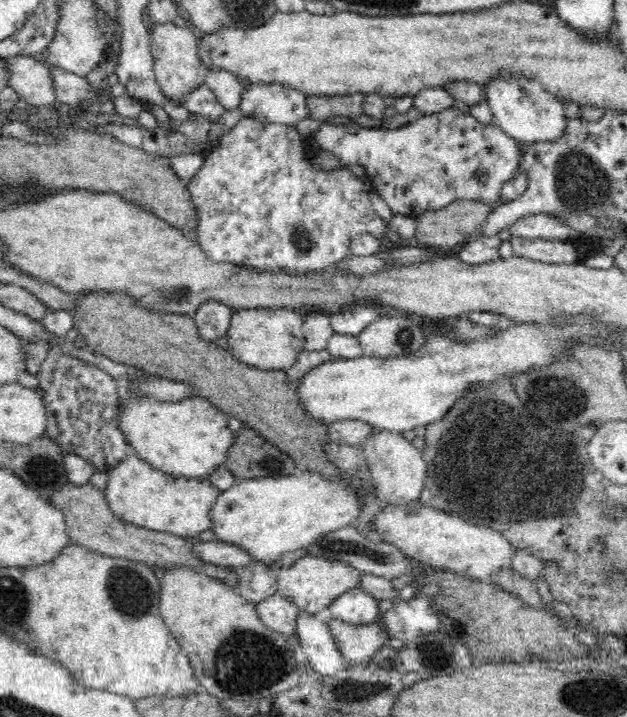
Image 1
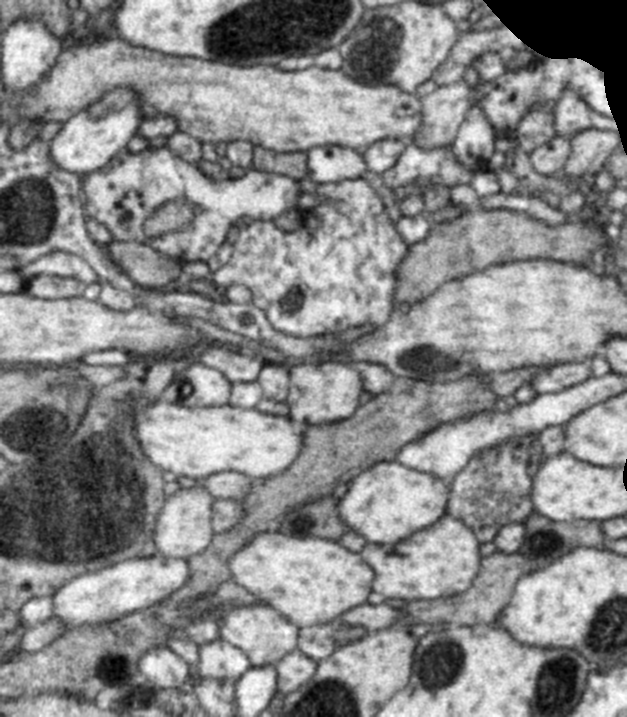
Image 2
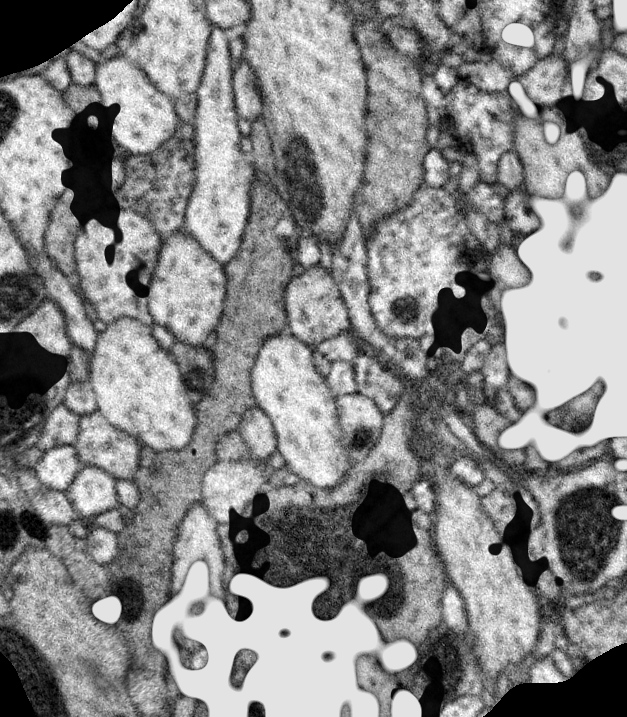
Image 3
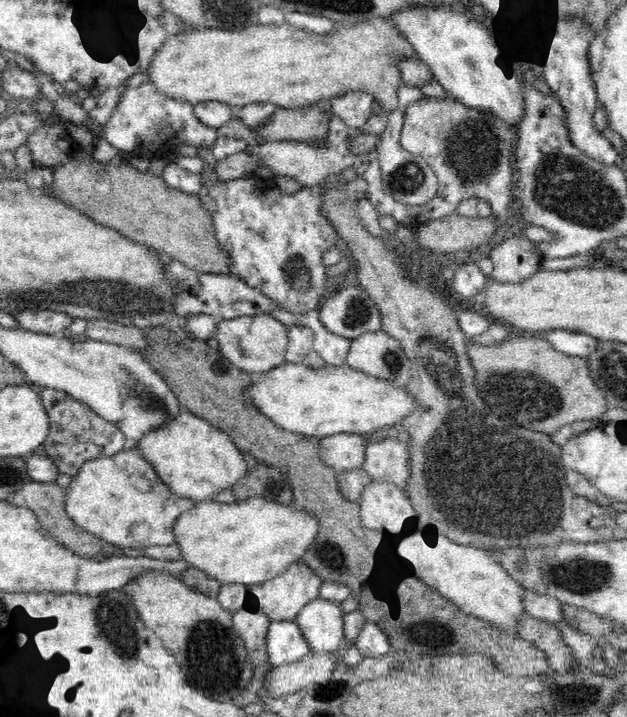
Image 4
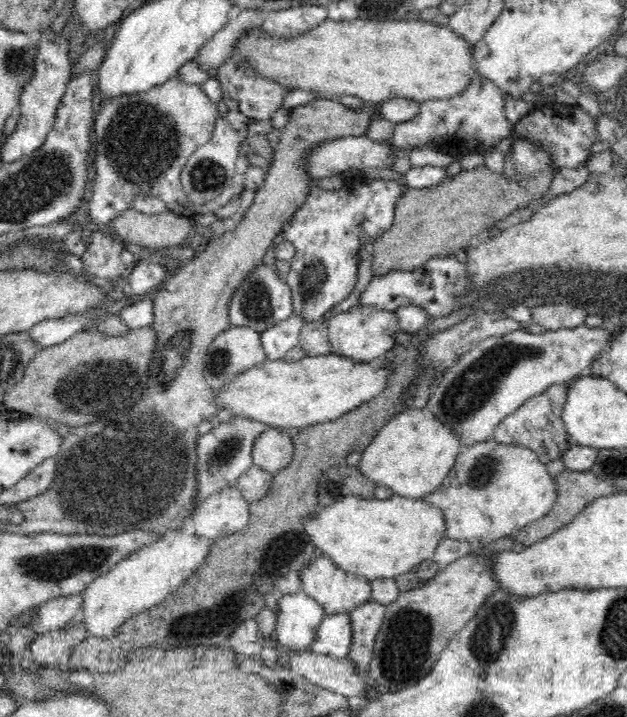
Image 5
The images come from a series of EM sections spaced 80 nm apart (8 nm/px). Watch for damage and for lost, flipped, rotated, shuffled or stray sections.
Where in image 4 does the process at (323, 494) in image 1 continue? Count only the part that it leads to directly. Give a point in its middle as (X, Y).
(253, 540)

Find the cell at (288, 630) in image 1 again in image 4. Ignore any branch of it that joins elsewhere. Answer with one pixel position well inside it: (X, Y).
(253, 625)

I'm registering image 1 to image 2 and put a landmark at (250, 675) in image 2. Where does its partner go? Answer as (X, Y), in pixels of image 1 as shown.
(317, 623)

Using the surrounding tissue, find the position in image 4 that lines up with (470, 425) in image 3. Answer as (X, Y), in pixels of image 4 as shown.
(426, 252)

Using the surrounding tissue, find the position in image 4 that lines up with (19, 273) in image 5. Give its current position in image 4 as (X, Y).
(593, 280)

